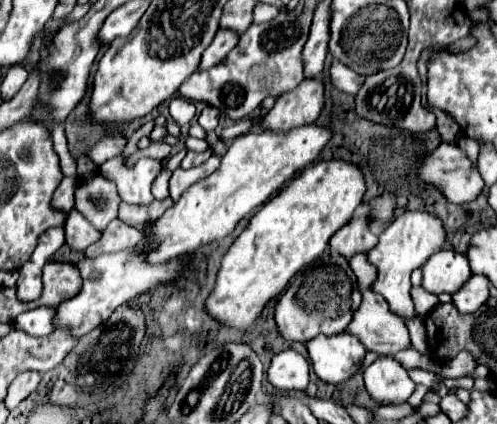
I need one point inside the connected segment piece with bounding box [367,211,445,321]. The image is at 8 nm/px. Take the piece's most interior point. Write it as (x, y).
(406, 244)

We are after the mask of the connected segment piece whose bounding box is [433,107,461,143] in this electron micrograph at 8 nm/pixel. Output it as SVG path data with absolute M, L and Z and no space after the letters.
M435 107L433 109L435 111L435 115L437 115L437 129L439 129L439 133L441 133L441 139L443 141L451 141L451 143L455 143L457 141L457 137L459 137L459 125L455 123L455 119L453 117L449 117L443 109L439 109L439 107Z

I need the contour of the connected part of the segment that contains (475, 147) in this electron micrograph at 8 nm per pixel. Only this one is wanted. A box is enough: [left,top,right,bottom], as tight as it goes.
[458,137,479,165]

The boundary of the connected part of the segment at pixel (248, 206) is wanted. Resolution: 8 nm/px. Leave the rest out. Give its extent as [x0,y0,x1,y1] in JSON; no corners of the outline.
[143,123,333,263]

